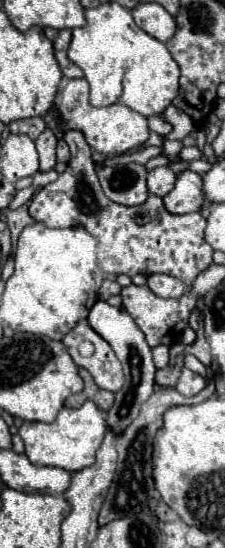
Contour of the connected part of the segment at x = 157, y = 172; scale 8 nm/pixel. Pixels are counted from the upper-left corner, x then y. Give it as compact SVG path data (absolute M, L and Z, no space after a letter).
M165 165L165 167L155 167L149 171L149 177L147 177L147 187L149 187L149 193L157 195L157 197L163 197L165 193L169 193L175 185L175 171L171 169L171 165Z

